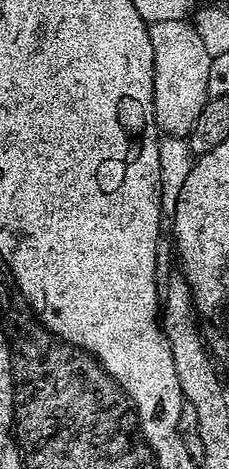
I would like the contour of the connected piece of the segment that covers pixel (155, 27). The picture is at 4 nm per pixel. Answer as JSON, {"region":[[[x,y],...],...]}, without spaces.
{"region":[[[188,19],[157,22],[148,25],[154,52],[154,116],[156,127],[164,135],[188,137],[201,110],[210,99],[208,94],[209,62],[212,55],[198,37],[194,23]]]}

